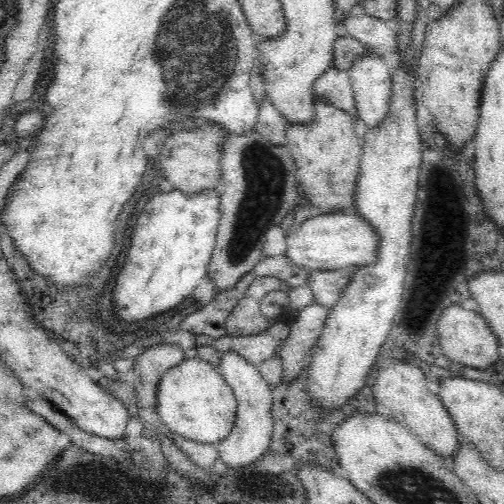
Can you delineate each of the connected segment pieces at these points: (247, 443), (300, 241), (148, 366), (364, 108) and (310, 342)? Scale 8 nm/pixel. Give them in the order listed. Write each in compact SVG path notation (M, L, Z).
M223 352L219 357L219 365L216 366L222 373L226 384L232 389L238 401L235 421L230 434L223 438L217 446L220 461L228 466L248 466L252 462L262 458L269 450L274 426L272 410L272 388L262 378L258 367L248 362L246 358L237 352Z
M351 211L344 214L322 214L308 217L294 233L286 236L286 257L288 261L312 271L339 270L342 268L358 268L373 263L378 258L380 237L373 226L359 214Z
M168 343L147 347L133 359L133 373L136 378L132 389L136 394L138 408L143 410L154 406L156 412L159 378L184 359L184 351L180 346Z
M364 53L347 70L354 91L357 116L368 128L385 121L391 87L390 70L376 53Z
M313 302L302 311L296 312L296 315L288 322L289 335L278 349L284 368L283 382L290 382L296 374L302 372L302 366L306 362L305 354L308 354L322 334L330 309Z

